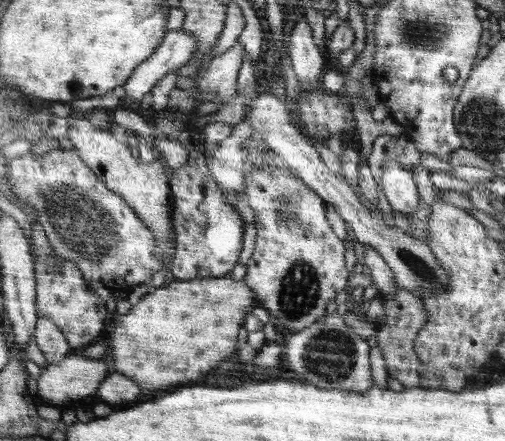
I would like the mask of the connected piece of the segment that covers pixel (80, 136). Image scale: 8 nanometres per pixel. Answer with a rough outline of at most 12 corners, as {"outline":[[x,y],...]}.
{"outline":[[83,113],[68,117],[74,151],[124,198],[174,258],[164,157],[137,163]]}

